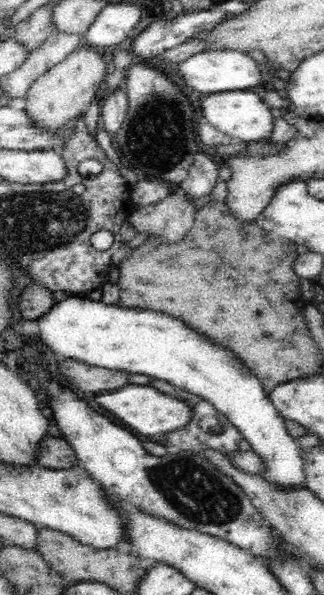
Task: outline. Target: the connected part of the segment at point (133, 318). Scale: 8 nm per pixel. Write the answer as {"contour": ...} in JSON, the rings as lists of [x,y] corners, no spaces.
{"contour":[[[72,296],[64,299],[56,303],[52,307],[52,311],[46,313],[44,317],[40,317],[36,323],[40,328],[36,337],[54,353],[58,353],[60,361],[72,357],[72,359],[86,361],[86,363],[98,367],[144,374],[150,378],[164,380],[178,389],[210,402],[238,428],[243,439],[250,443],[250,449],[258,452],[264,458],[267,466],[267,471],[262,474],[264,478],[274,480],[284,486],[306,487],[300,446],[296,444],[295,437],[288,432],[285,417],[276,409],[269,394],[266,394],[262,382],[234,350],[214,342],[213,339],[205,337],[201,331],[189,327],[184,321],[176,319],[172,315],[166,315],[160,310],[132,308],[132,306],[116,304],[106,305],[89,297]]]}

